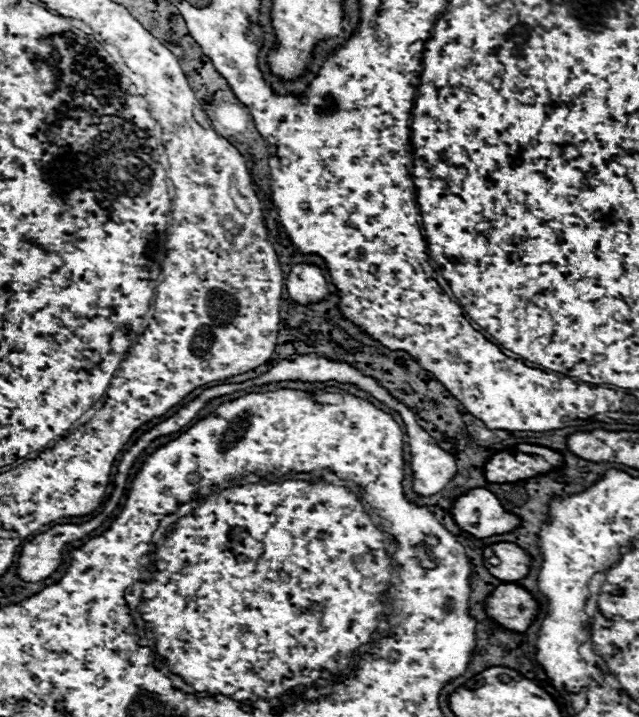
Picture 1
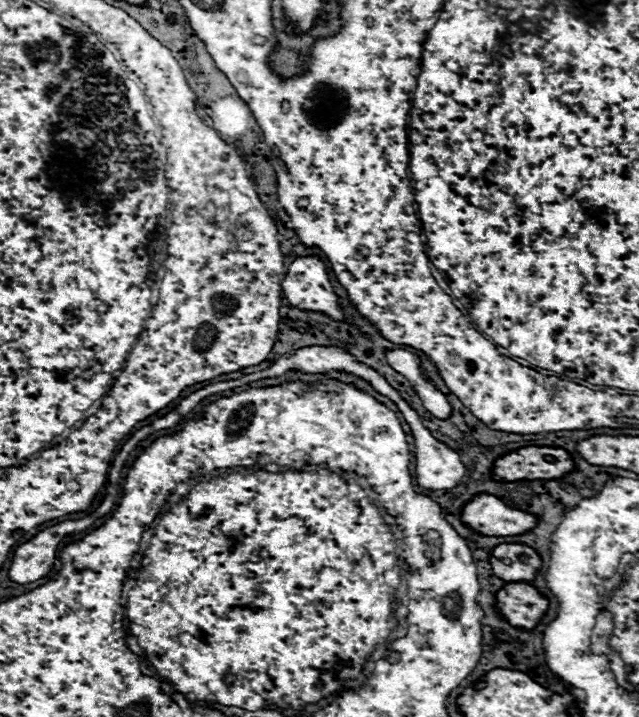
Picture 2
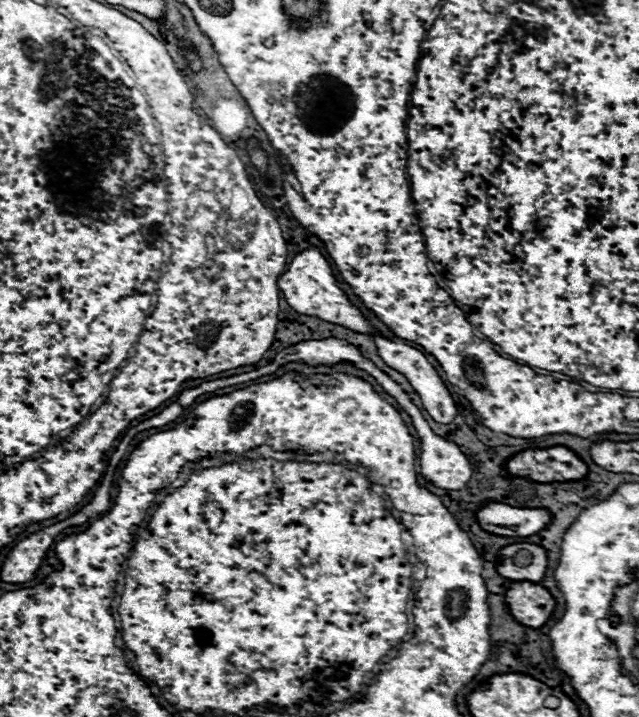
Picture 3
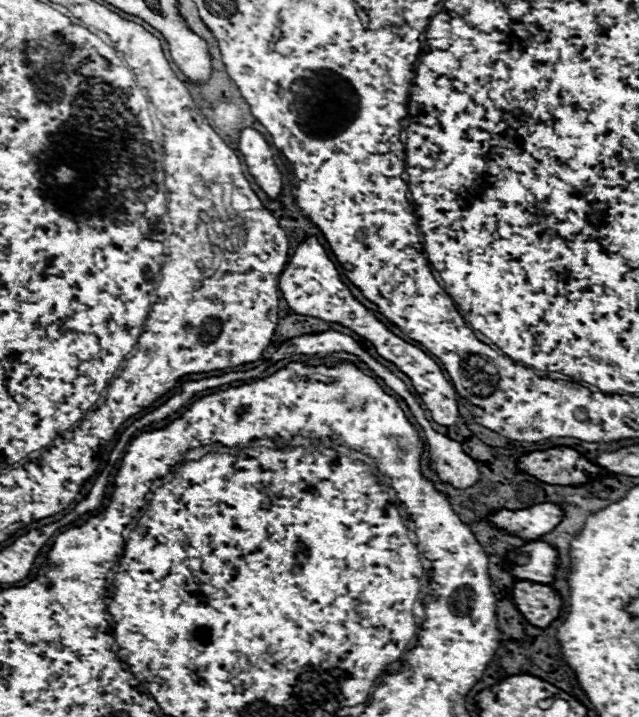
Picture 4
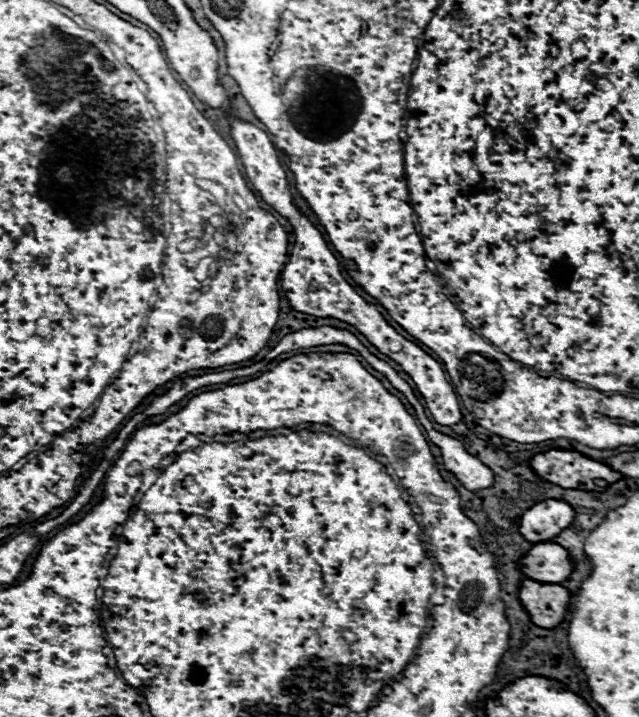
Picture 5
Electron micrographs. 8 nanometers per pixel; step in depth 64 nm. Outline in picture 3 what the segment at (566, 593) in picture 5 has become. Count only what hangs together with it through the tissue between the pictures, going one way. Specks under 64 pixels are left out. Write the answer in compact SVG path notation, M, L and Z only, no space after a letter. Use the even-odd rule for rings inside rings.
M512 582L506 604L512 610L512 616L530 628L544 626L556 610L554 596L542 584L534 582Z

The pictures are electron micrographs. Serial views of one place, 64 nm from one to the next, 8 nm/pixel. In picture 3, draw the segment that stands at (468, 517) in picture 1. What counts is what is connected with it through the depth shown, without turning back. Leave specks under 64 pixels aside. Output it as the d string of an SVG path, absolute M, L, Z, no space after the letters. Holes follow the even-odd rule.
M488 502L478 512L478 522L484 530L500 536L532 536L544 530L552 522L552 514L544 508L540 510L524 510L512 508L508 504Z

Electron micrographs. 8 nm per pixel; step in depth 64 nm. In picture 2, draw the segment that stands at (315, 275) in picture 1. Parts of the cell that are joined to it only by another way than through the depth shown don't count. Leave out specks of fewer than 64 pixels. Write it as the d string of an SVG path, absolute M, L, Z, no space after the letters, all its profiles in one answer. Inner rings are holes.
M302 256L302 258L296 258L290 264L290 268L288 268L288 272L286 272L284 280L282 280L282 292L284 292L286 300L290 302L290 306L294 306L294 308L310 310L310 312L322 312L332 320L352 324L352 318L348 318L344 314L342 306L340 306L340 298L334 292L334 286L332 286L332 282L328 278L326 264L316 256Z

